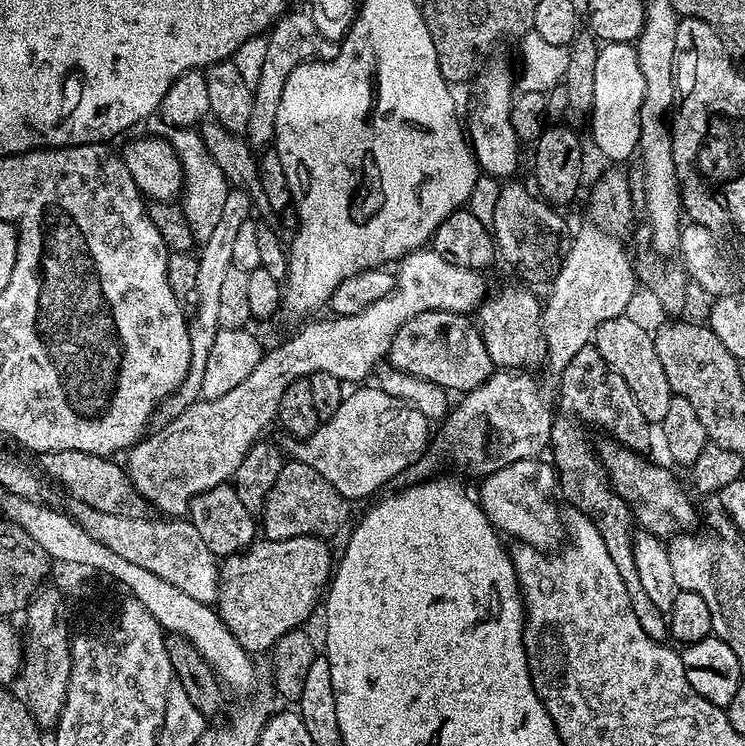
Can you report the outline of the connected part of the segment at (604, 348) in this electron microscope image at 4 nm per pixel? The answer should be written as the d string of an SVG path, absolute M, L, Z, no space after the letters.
M625 314L602 322L596 330L594 347L614 371L622 374L622 382L630 386L630 394L634 394L634 402L638 402L649 425L660 426L664 423L674 393L670 382L666 382L666 370L662 370L653 333L648 333L638 321L630 317Z

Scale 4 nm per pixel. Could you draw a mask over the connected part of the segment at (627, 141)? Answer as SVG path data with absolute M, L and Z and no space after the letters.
M605 43L594 65L594 102L590 115L592 140L608 160L624 160L636 156L640 146L640 107L646 94L646 78L638 66L632 44Z

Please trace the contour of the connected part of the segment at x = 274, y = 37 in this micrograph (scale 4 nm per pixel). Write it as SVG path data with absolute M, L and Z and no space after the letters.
M307 7L289 9L279 17L267 33L266 55L258 84L253 87L250 119L244 133L248 144L253 149L267 147L276 134L278 106L281 105L283 87L288 84L288 77L297 66L306 59L308 54L304 44L308 38L314 38L312 28L315 26L312 14Z

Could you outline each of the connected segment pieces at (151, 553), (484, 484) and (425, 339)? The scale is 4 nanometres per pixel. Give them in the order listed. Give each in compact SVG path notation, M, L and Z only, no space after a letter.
M89 504L75 505L74 519L86 530L86 534L97 541L101 549L109 548L113 557L130 562L134 566L142 566L142 570L150 570L150 574L158 574L170 586L178 586L182 594L190 594L190 598L198 598L198 602L215 605L220 594L221 565L218 558L202 542L198 530L194 530L191 520L187 518L158 518L147 520L140 516L123 516L120 510L101 510L91 508Z
M547 459L514 462L485 475L479 482L480 508L501 532L510 532L517 541L530 544L546 553L561 547L566 536L562 512L556 509L552 495L558 492L556 469Z
M419 312L397 328L391 337L391 367L421 376L456 394L471 391L486 382L494 371L480 329L467 315L459 312Z

